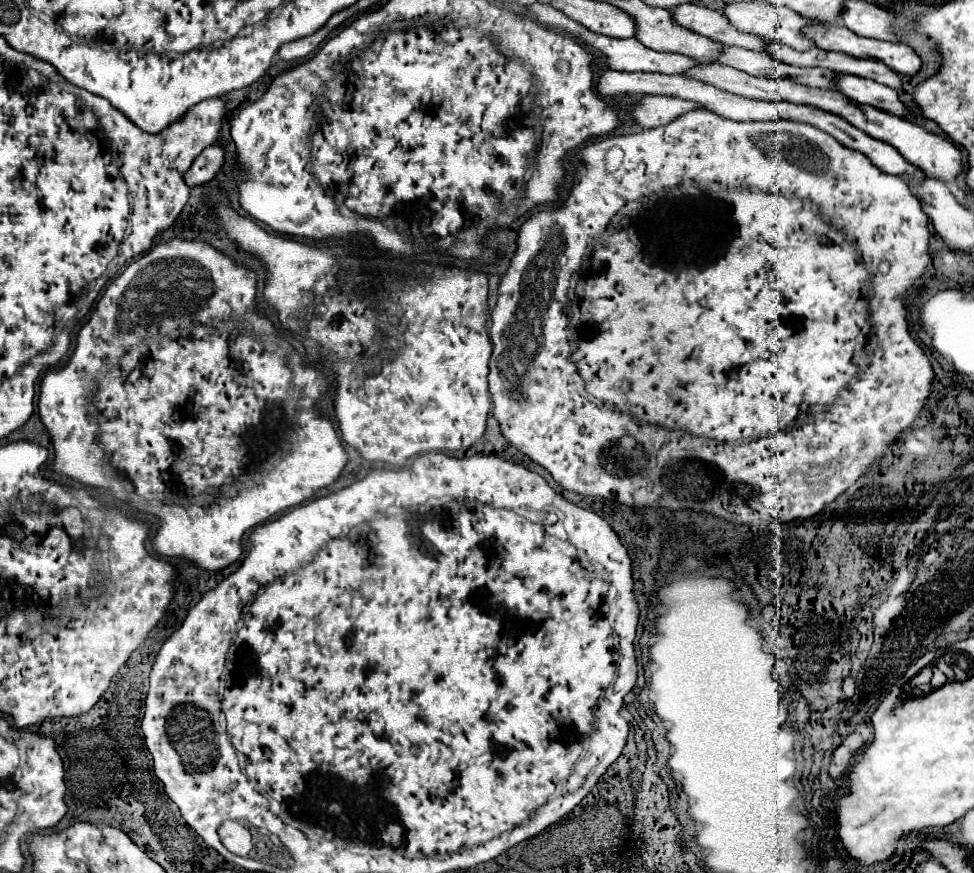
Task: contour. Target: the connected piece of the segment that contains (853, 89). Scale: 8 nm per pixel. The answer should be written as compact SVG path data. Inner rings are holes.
M840 75L836 79L838 89L842 93L862 105L872 105L876 109L882 109L886 113L892 113L896 117L906 117L908 109L902 103L896 89L888 89L888 85L880 85L876 81L866 81L864 77L852 77L852 75Z

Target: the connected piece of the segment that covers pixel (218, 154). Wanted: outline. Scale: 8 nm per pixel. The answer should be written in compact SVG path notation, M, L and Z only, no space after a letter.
M212 145L212 147L204 149L196 157L192 167L184 173L184 183L188 187L196 187L196 185L208 183L220 171L222 163L224 163L224 151L218 145Z

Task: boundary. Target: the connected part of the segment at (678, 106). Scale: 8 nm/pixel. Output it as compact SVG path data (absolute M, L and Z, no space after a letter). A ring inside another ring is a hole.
M648 95L636 105L636 109L632 111L632 117L640 127L654 129L694 109L702 109L702 105L696 105L694 101L684 101L680 97Z

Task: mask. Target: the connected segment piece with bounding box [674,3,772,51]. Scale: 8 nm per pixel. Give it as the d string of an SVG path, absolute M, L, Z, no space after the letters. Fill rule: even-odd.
M692 3L678 5L674 11L674 19L682 27L698 35L710 37L714 41L720 41L724 45L736 45L736 47L760 51L760 49L768 49L768 45L772 43L772 41L764 41L764 37L752 37L750 33L740 33L728 19L724 19L722 11L714 11Z

